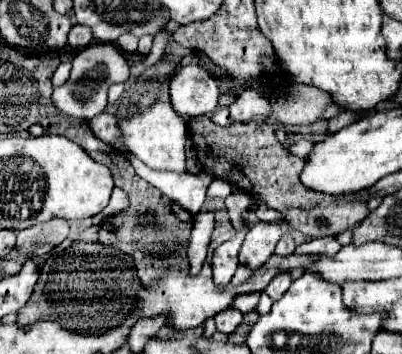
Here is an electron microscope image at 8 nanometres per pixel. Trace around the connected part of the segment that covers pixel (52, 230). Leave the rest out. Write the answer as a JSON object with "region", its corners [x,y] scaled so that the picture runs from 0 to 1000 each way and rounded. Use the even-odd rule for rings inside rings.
{"region":[[[124,621],[109,633],[85,633],[45,655],[40,701],[50,706],[50,718],[70,729],[100,723],[129,712],[129,701],[139,701],[169,667],[169,655],[174,655],[169,621]]]}

